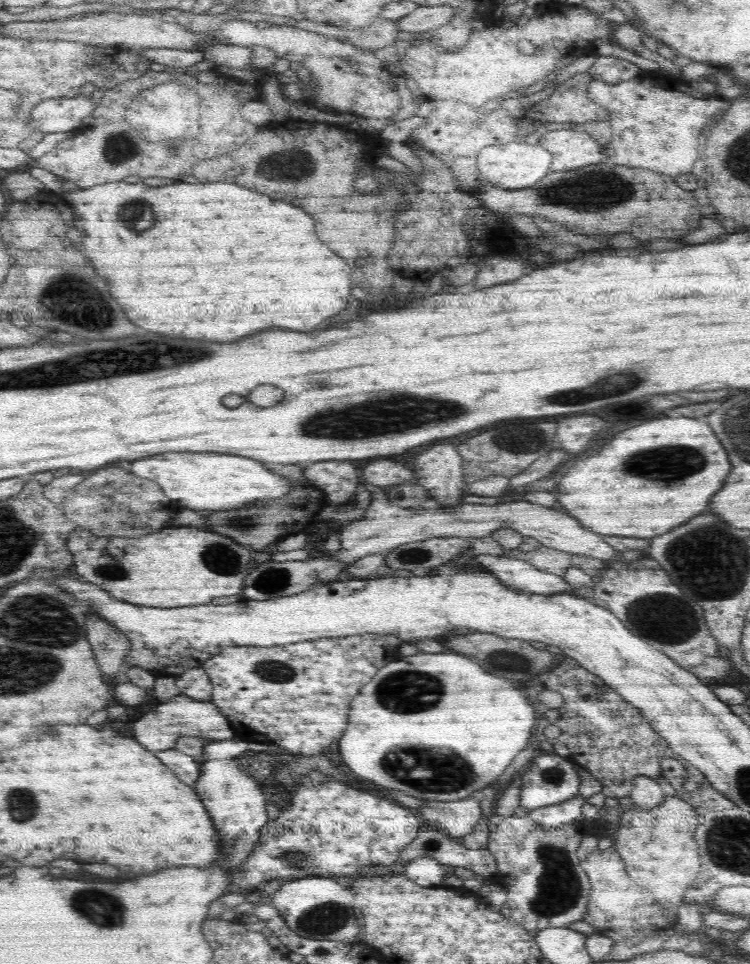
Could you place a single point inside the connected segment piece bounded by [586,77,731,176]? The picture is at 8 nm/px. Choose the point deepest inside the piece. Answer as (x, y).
(646, 129)

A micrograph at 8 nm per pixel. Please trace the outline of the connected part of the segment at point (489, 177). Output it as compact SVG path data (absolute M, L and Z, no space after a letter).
M522 141L487 146L479 151L477 167L484 181L504 190L532 188L551 171L553 156L540 145L530 145Z

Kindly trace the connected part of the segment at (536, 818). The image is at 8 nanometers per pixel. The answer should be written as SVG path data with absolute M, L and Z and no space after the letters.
M578 795L575 799L560 804L529 810L527 817L540 828L555 829L582 819L582 806L584 799Z

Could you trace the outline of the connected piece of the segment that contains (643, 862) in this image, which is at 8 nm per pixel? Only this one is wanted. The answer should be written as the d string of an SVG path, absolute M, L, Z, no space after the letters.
M666 796L659 807L633 807L620 810L618 814L619 828L610 850L620 855L628 876L638 886L652 893L659 907L666 907L676 918L685 892L701 869L699 846L694 840L694 833L700 826L697 810L684 798Z

